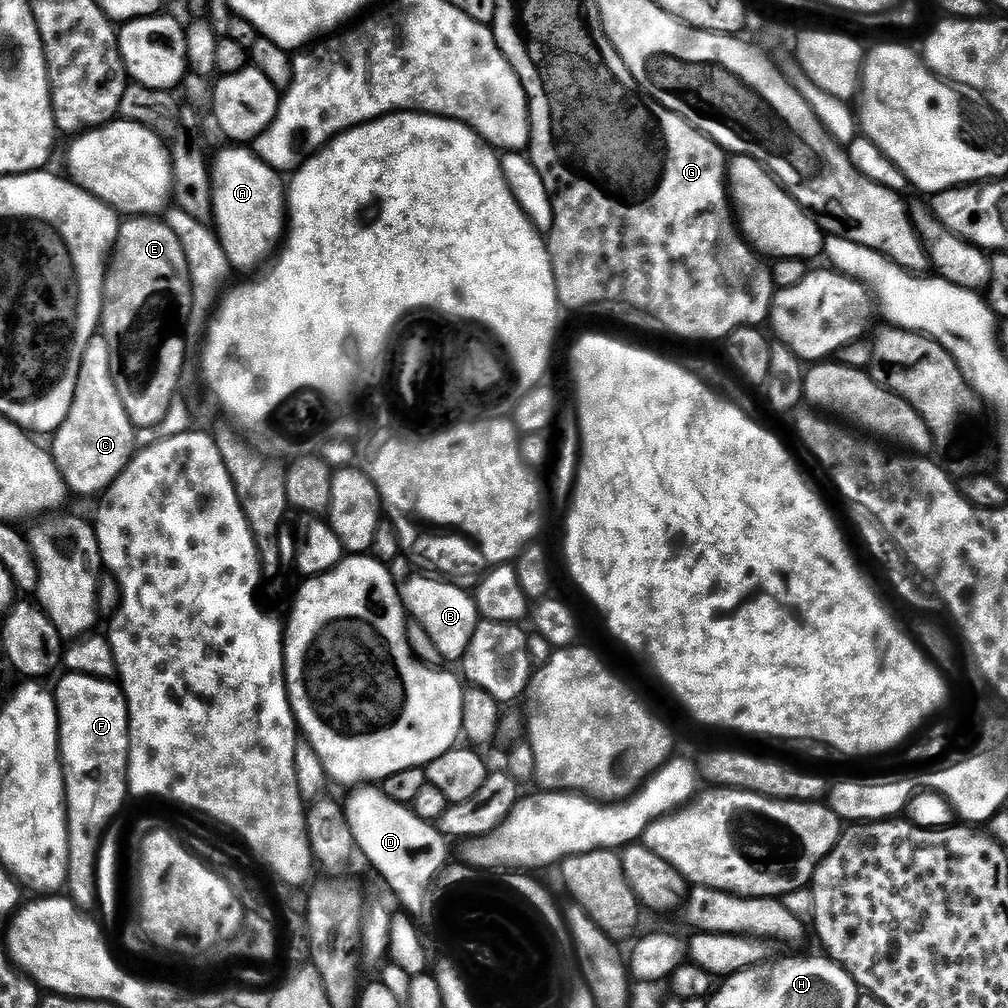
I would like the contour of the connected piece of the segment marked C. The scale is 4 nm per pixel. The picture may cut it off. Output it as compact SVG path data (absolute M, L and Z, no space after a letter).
M103 334L90 338L86 354L82 354L70 414L66 414L62 426L51 440L52 457L69 493L76 495L77 492L80 496L95 497L103 493L118 478L118 474L122 474L137 451L138 432L126 414L126 406L122 406L122 398L118 398L118 386L114 386L114 374L110 374L110 346L106 346Z

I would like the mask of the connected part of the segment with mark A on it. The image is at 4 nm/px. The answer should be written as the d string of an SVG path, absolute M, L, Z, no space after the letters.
M228 146L216 156L216 164L211 165L213 214L215 216L214 232L220 237L226 250L226 258L233 269L248 272L256 268L268 255L281 247L286 236L286 184L281 173L275 172L266 162L256 157L248 146Z

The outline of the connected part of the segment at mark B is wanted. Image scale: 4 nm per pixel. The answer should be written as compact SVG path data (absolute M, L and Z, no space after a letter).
M401 558L392 561L390 565L392 580L396 583L405 613L419 622L426 634L430 634L434 646L438 646L445 661L459 661L470 646L470 638L474 638L474 630L482 619L480 611L476 609L473 593L451 580L437 578L427 571L412 572L407 563L411 564L407 559Z

